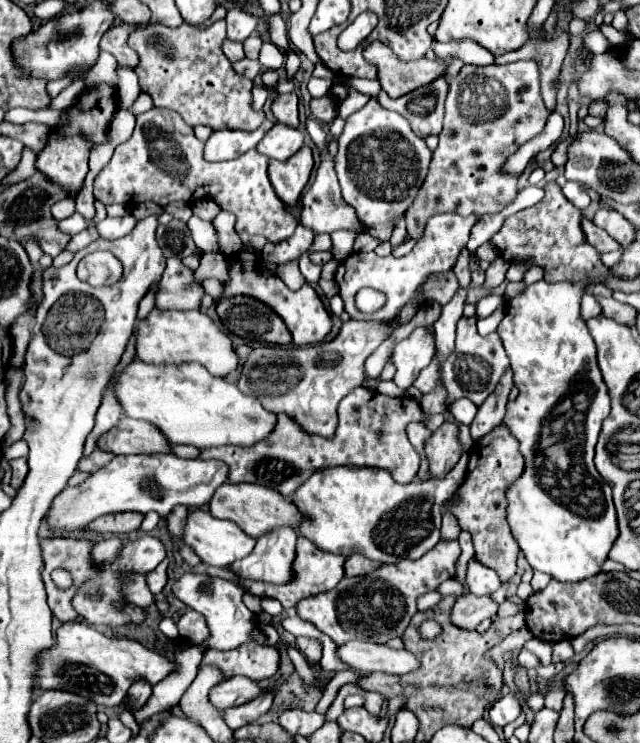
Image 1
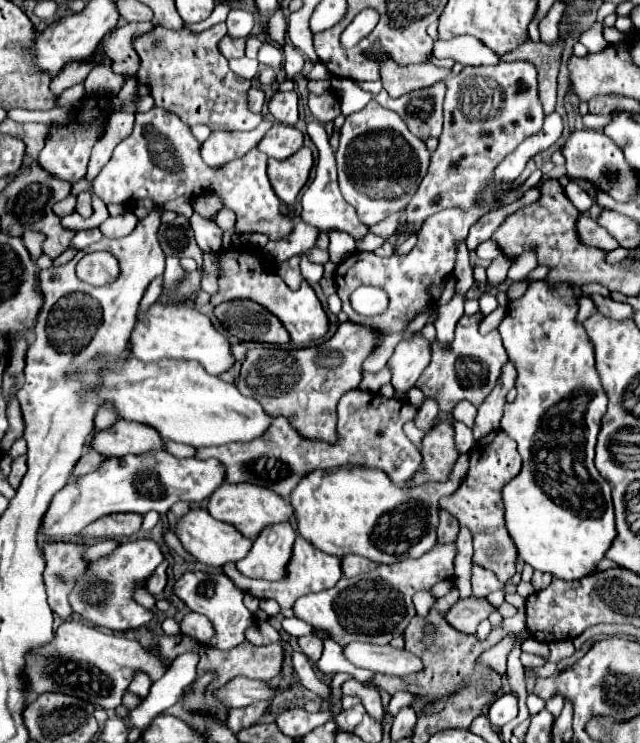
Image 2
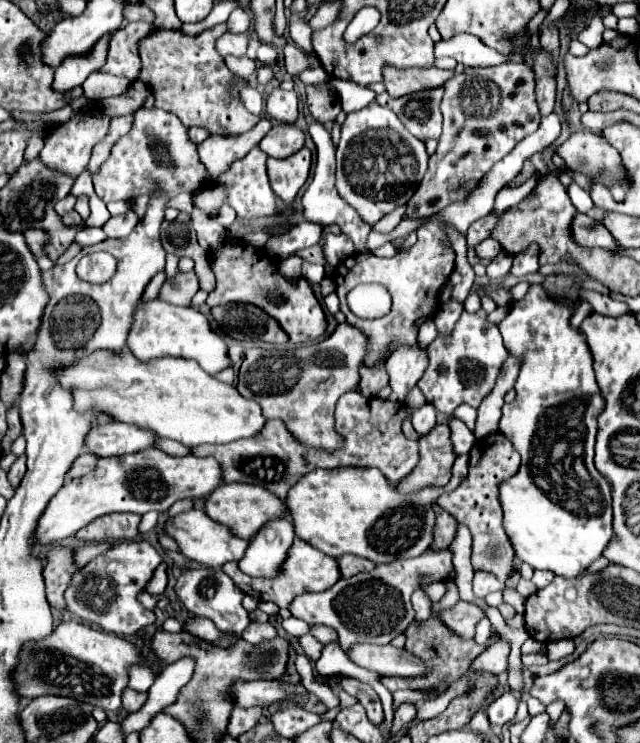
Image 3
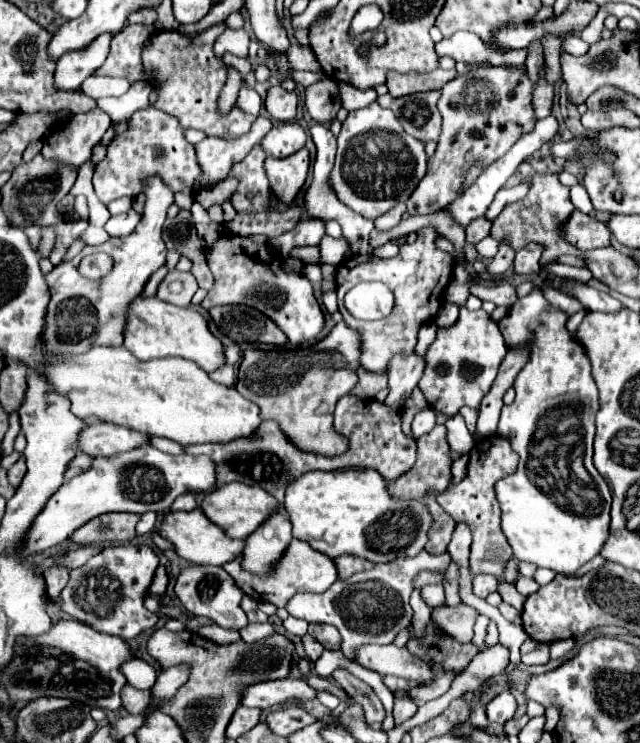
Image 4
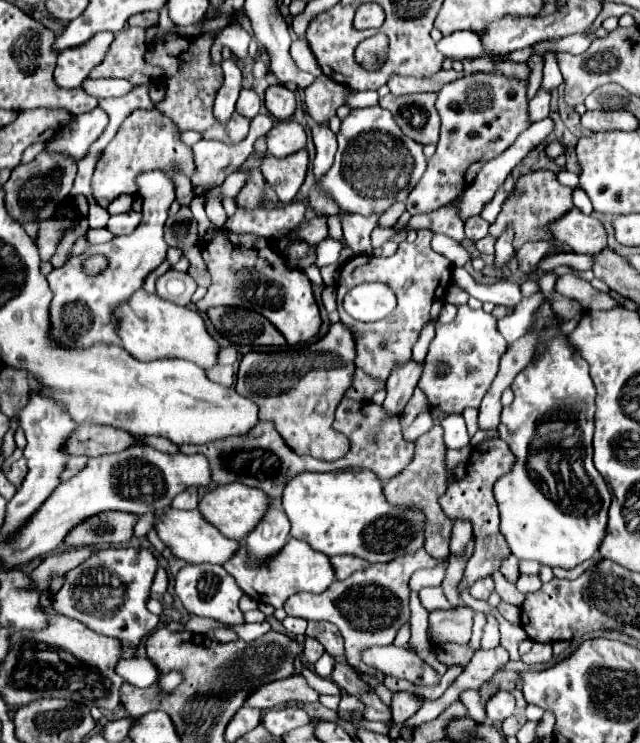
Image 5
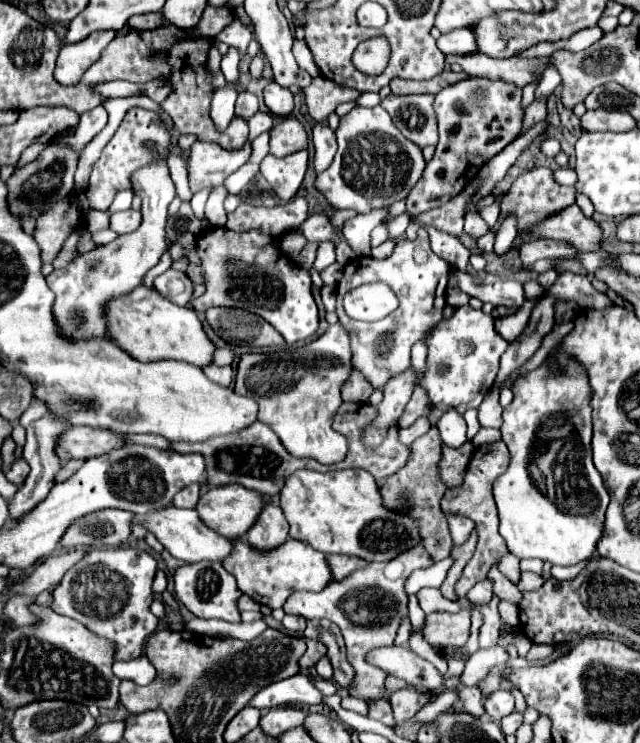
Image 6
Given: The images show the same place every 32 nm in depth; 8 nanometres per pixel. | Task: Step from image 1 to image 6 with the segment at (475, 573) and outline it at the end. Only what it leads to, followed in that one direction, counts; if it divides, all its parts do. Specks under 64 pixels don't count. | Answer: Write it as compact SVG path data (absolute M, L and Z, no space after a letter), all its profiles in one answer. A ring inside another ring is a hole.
M486 578L486 580L480 580L478 584L474 584L468 592L468 600L470 602L482 602L482 604L488 604L492 598L492 582Z

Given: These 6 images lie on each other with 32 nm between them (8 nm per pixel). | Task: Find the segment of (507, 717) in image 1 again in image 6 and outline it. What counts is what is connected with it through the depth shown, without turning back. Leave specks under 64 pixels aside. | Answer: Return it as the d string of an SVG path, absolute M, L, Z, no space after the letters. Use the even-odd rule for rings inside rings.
M496 690L486 698L484 708L486 708L486 714L498 722L504 716L514 712L514 696L508 690Z

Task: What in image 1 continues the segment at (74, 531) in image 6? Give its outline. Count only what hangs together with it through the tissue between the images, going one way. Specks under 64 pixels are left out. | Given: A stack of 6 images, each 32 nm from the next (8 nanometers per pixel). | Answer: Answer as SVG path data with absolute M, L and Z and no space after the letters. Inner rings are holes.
M118 512L96 518L90 528L100 534L116 534L116 536L130 536L140 528L142 514L140 512Z

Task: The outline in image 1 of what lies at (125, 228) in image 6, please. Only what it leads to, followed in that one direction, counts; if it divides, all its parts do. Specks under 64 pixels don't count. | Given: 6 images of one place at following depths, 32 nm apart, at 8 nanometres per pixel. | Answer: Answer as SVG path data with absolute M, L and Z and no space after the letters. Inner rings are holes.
M128 214L128 216L122 216L122 218L106 218L106 220L98 222L96 224L96 230L98 230L100 238L116 240L116 238L126 236L134 228L134 224L136 224L134 216Z

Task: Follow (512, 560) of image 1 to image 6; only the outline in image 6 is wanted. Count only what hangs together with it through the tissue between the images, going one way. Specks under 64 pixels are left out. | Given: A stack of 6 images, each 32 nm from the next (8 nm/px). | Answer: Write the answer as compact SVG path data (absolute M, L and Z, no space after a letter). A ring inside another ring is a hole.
M502 440L498 442L490 442L490 444L482 444L474 450L472 460L466 468L466 476L464 482L456 488L448 488L446 494L440 500L440 506L446 514L460 514L470 518L476 524L476 534L478 534L478 544L476 544L476 552L470 558L470 562L466 564L462 578L456 584L456 594L458 598L464 598L466 592L472 588L472 584L484 580L490 572L492 566L496 566L500 562L502 556L508 554L508 548L504 544L504 538L498 532L498 510L496 510L496 502L492 496L492 484L498 476L502 476L502 472L506 472L510 464L510 452L506 448L506 444Z

